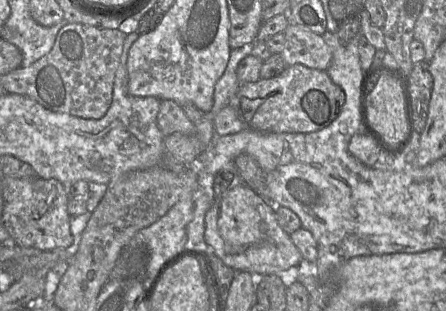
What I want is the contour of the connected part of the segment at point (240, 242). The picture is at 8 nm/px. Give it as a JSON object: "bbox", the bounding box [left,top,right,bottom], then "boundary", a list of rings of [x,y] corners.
{"bbox":[205,180,302,275],"boundary":[[[240,180],[224,195],[215,200],[205,215],[205,240],[213,253],[227,266],[236,271],[248,271],[253,275],[288,274],[302,260],[299,249],[279,225],[275,205],[271,199],[264,199]]]}

